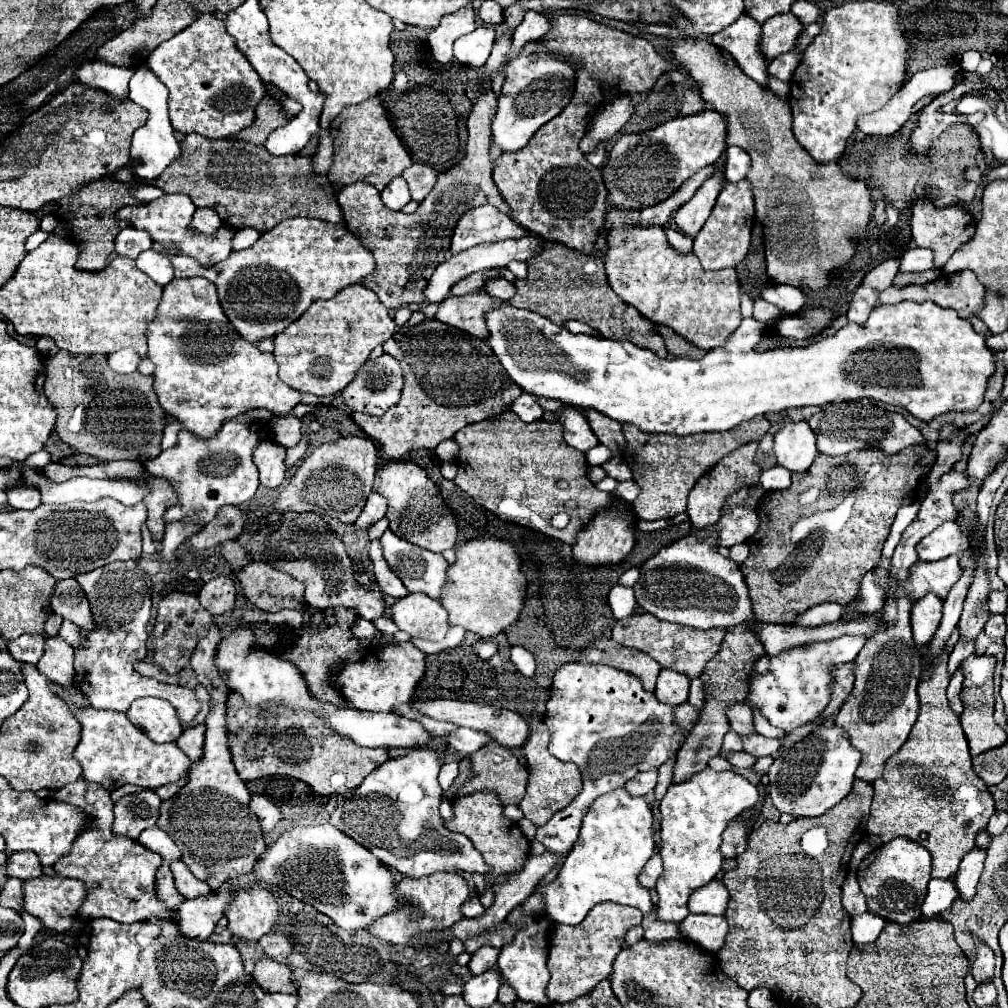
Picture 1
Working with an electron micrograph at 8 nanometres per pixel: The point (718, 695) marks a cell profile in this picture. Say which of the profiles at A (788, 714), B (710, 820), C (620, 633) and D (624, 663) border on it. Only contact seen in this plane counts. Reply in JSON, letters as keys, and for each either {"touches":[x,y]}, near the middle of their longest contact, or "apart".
{"A":{"touches":[748,690]},"B":{"touches":[691,776]},"C":{"touches":[715,654]},"D":"apart"}

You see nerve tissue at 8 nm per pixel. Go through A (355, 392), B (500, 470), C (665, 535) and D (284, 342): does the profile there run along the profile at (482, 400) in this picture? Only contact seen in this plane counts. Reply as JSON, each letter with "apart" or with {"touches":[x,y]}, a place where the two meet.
{"A":{"touches":[401,390]},"B":{"touches":[469,424]},"C":{"touches":[417,449]},"D":{"touches":[390,337]}}

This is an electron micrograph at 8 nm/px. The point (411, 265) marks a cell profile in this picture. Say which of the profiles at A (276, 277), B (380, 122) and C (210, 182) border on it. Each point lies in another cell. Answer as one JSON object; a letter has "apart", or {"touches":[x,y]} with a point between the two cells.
{"A":{"touches":[363,247]},"B":{"touches":[363,181]},"C":{"touches":[340,208]}}

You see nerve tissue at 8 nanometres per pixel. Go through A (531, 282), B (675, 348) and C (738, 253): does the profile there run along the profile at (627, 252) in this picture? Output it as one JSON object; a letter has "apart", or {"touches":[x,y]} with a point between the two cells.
{"A":{"touches":[620,297]},"B":{"touches":[683,336]},"C":{"touches":[708,269]}}

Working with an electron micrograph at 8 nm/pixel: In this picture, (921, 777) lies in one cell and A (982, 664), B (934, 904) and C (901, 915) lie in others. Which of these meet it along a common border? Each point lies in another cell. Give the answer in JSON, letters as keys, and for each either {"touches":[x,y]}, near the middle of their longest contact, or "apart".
{"A":{"touches":[965,737]},"B":{"touches":[941,878]},"C":{"touches":[919,845]}}

